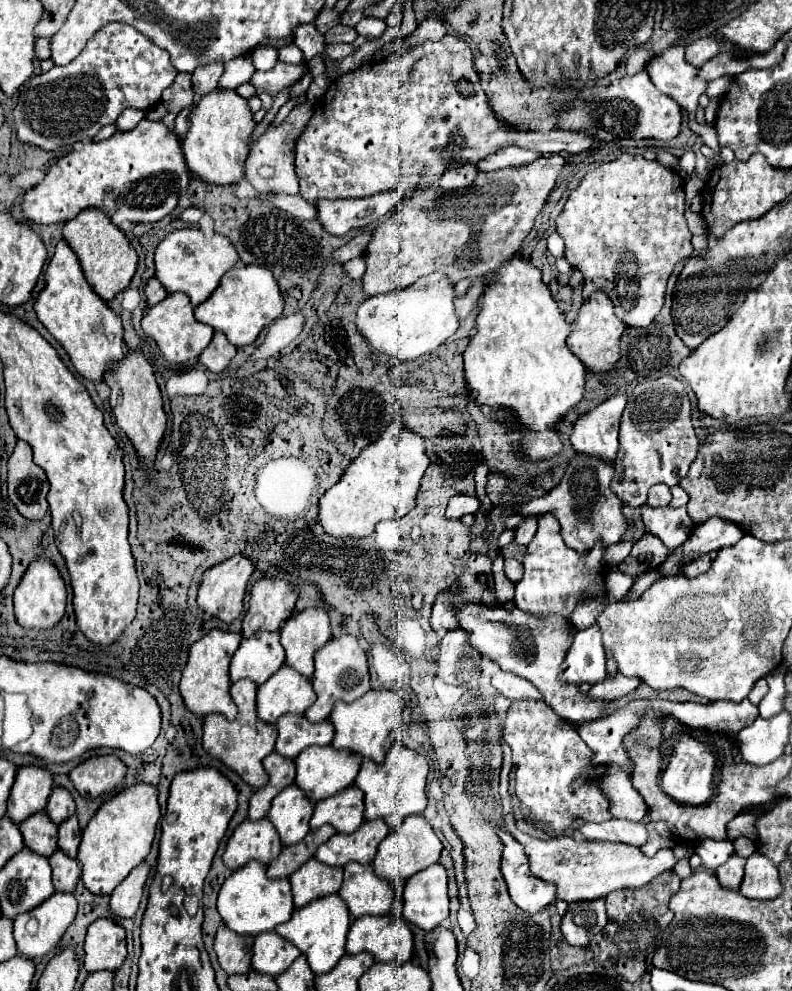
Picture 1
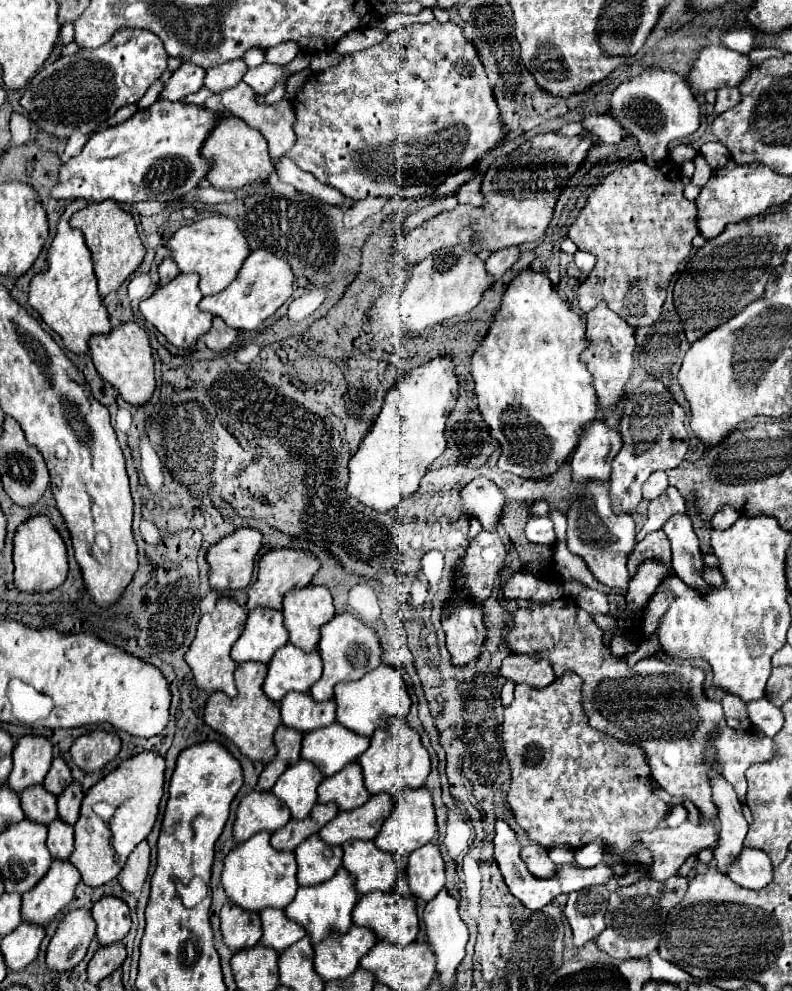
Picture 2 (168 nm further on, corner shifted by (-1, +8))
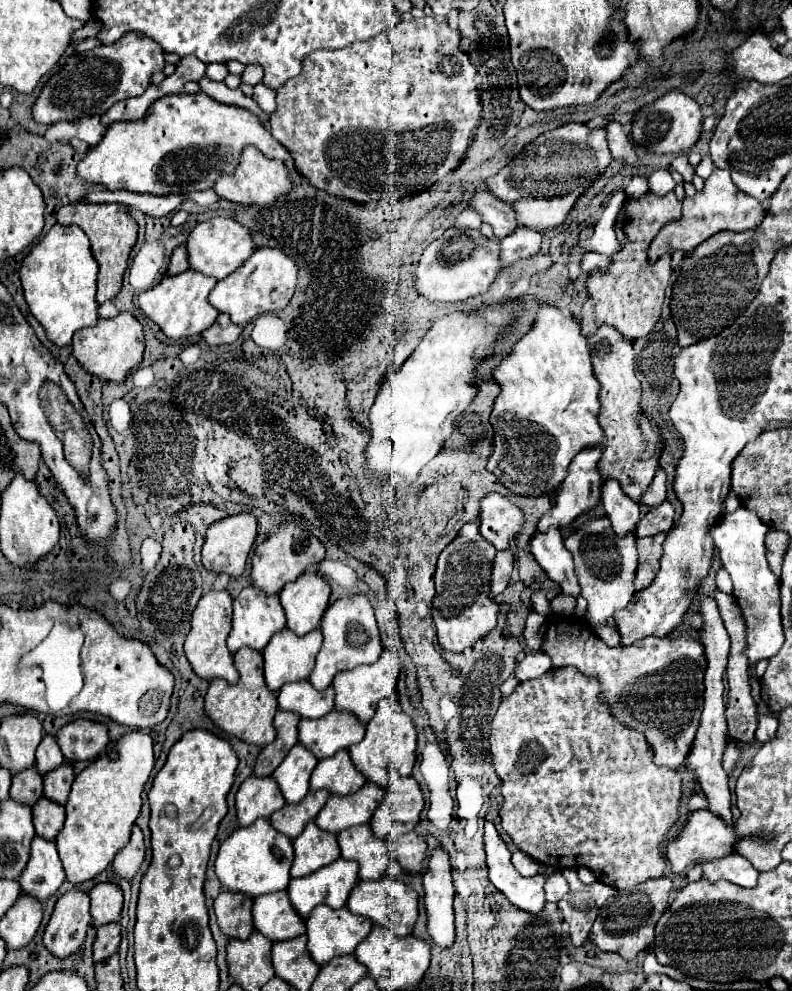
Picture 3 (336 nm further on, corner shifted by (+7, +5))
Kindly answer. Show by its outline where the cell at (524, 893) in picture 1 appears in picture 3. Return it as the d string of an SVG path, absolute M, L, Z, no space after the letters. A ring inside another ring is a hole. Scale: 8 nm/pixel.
M486 822L486 828L484 828L484 842L486 842L486 864L488 864L488 878L490 882L514 904L518 906L520 910L526 910L530 914L538 914L542 908L544 908L544 884L546 880L556 872L556 868L546 868L544 874L538 874L534 878L524 878L520 876L512 862L510 862L510 850L506 846L506 842L500 838L500 834L496 832L494 824L492 822Z

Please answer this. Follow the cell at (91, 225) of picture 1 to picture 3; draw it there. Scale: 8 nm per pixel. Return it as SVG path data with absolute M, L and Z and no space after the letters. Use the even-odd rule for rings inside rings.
M72 202L68 206L62 206L58 210L58 222L64 224L64 226L76 224L90 238L92 256L100 266L96 300L98 300L98 304L104 304L106 300L112 300L120 292L122 276L128 268L128 258L130 258L130 252L136 244L136 234L138 234L136 222L118 204L84 204L84 202Z

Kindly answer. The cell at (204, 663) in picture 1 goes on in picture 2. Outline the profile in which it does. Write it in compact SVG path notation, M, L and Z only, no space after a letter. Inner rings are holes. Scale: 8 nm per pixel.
M220 597L216 599L214 611L212 613L204 613L198 621L198 631L196 637L190 645L190 649L186 651L186 661L194 673L196 685L200 689L206 691L224 691L228 697L234 697L236 685L234 685L234 669L236 663L230 657L230 647L234 645L234 641L242 635L242 627L246 623L246 611L230 597Z

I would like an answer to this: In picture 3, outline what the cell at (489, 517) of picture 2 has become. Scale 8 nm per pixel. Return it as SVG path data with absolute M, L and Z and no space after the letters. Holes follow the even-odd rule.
M490 492L480 500L478 522L482 538L496 550L506 550L522 528L522 512L506 496Z

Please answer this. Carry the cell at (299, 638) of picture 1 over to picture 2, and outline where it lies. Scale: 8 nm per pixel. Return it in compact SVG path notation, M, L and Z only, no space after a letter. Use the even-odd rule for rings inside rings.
M306 585L284 597L282 611L290 643L304 651L314 651L320 639L320 627L334 617L332 595L324 585Z

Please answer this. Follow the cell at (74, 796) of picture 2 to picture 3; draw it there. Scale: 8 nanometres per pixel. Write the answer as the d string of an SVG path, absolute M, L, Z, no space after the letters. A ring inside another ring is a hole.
M64 764L60 766L60 770L52 770L52 774L44 776L44 796L60 806L66 806L72 782L74 770L70 764Z

